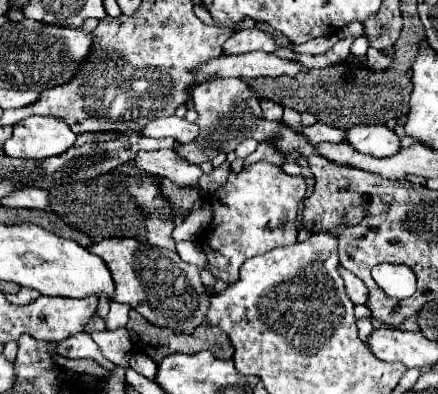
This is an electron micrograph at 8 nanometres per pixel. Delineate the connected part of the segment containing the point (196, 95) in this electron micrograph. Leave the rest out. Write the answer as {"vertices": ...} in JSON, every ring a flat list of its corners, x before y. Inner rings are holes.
{"vertices":[[226,78,226,80,210,80,196,84,192,90,192,100,194,108,200,114,196,124,200,126,200,136,182,146,178,154,186,158,188,162,192,160,194,164,202,164,206,160,212,160,220,150,222,152,232,152,244,138,254,138,258,142,270,142,276,140,278,128,284,126,284,122,270,122,262,116,258,100,252,100,250,88,240,80,240,78]]}

